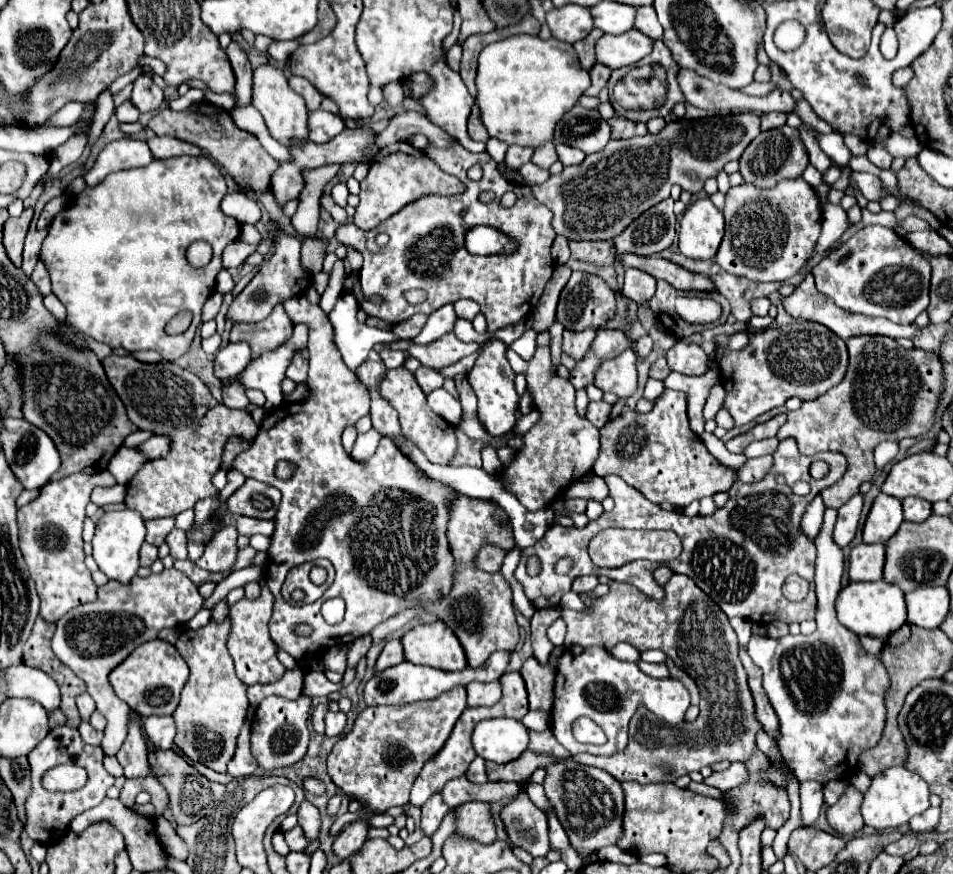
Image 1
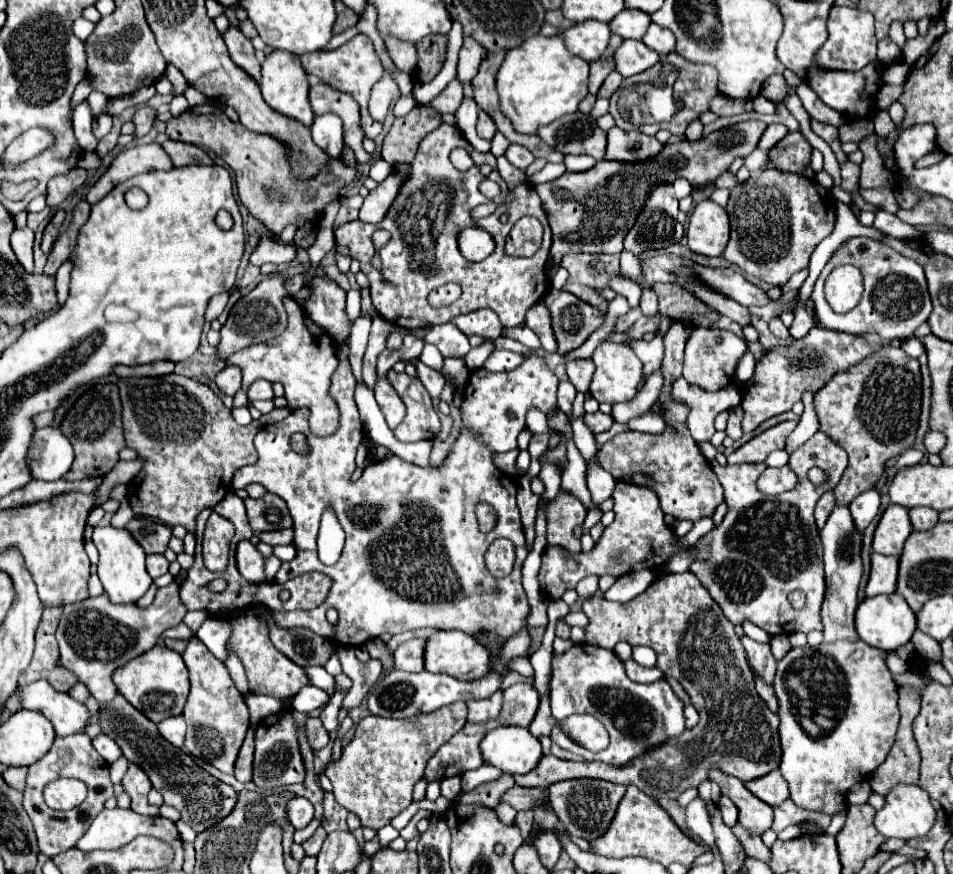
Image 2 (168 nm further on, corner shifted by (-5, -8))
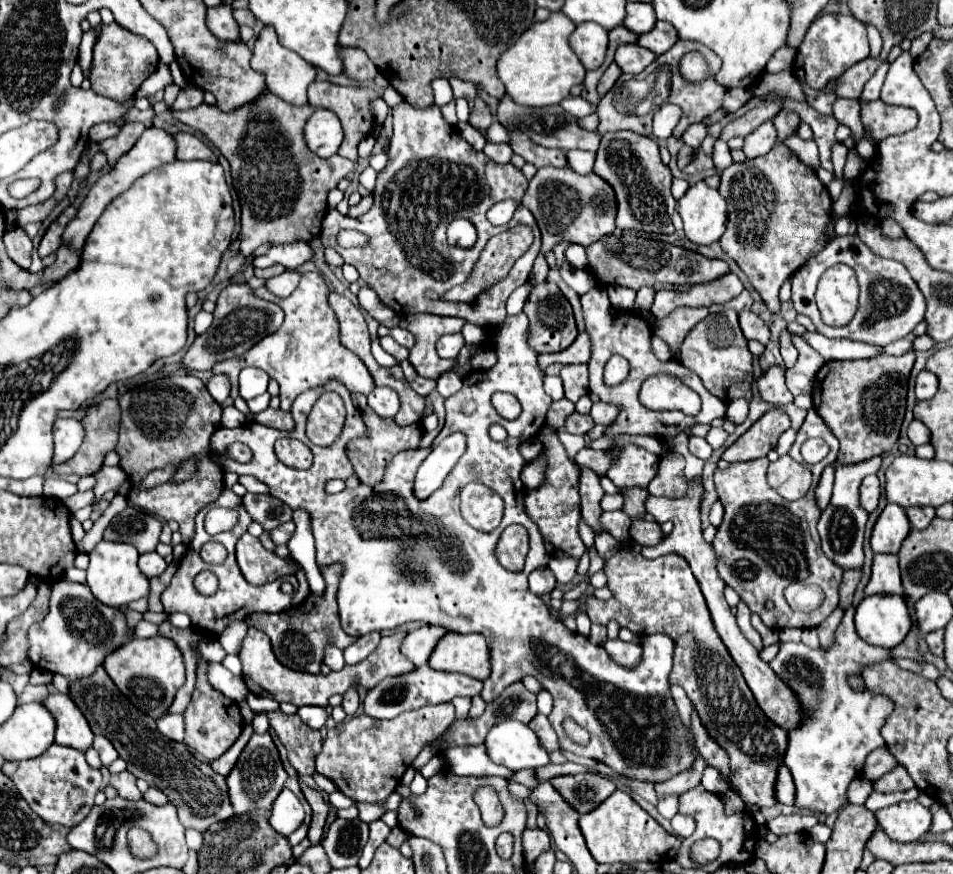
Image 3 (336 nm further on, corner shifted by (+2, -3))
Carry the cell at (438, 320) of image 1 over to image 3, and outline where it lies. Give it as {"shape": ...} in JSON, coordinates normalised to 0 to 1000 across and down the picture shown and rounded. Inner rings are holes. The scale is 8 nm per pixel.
{"shape":[[[470,381],[470,383],[464,383],[460,388],[460,395],[458,395],[458,402],[462,408],[466,411],[474,411],[483,404],[483,399],[487,397],[487,386],[485,381]]]}

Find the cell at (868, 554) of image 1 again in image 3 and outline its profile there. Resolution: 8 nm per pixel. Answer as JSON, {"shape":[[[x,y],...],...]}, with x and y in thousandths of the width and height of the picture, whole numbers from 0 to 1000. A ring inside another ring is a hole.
{"shape":[[[917,635],[915,660],[913,660],[907,678],[909,681],[919,681],[919,678],[946,681],[942,637],[940,635]]]}

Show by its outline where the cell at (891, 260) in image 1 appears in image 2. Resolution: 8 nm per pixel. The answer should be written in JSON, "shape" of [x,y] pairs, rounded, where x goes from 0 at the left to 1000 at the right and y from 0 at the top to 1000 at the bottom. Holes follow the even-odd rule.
{"shape":[[[893,272],[874,288],[874,293],[870,295],[870,300],[866,302],[864,311],[855,323],[851,343],[853,343],[853,357],[859,373],[868,378],[887,380],[887,382],[920,382],[927,389],[937,389],[937,387],[950,389],[958,384],[958,380],[969,368],[973,368],[977,359],[977,341],[973,334],[973,323],[966,304],[960,297],[948,295],[937,284],[914,272]],[[885,302],[893,302],[903,309],[908,320],[908,334],[901,350],[895,357],[874,359],[874,355],[870,355],[870,348],[866,348],[864,323],[874,307]]]}

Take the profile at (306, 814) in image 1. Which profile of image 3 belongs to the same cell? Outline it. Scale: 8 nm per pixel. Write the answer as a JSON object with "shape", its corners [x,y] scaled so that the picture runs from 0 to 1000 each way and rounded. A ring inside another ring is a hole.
{"shape":[[[296,903],[296,907],[290,912],[290,916],[285,921],[283,944],[292,953],[302,958],[306,951],[311,951],[315,946],[317,939],[319,939],[317,919],[313,916],[313,912],[304,903]]]}

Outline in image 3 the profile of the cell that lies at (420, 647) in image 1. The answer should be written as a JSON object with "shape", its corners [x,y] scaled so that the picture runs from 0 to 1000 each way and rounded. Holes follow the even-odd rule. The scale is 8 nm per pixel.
{"shape":[[[468,724],[455,740],[449,761],[460,768],[485,770],[508,779],[514,775],[512,738],[506,727]]]}

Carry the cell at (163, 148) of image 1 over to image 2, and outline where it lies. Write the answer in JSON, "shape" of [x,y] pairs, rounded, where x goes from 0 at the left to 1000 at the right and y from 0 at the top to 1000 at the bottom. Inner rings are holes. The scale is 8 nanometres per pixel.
{"shape":[[[175,160],[171,162],[173,174],[179,178],[184,190],[200,190],[200,188],[224,188],[219,176],[211,172],[209,167],[196,165],[196,162],[186,162],[186,160]]]}

